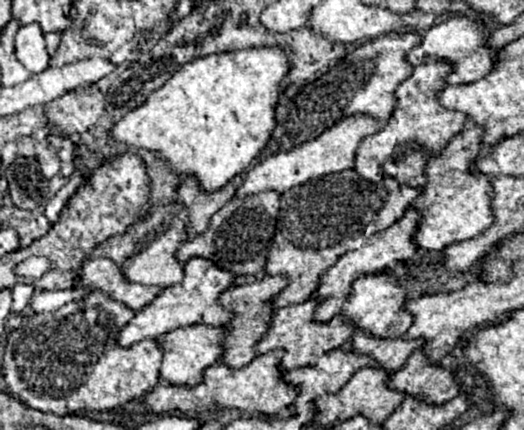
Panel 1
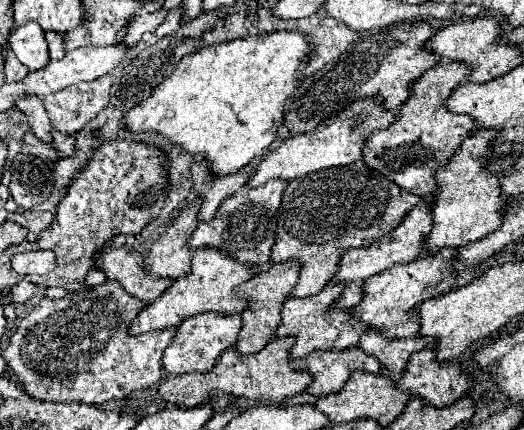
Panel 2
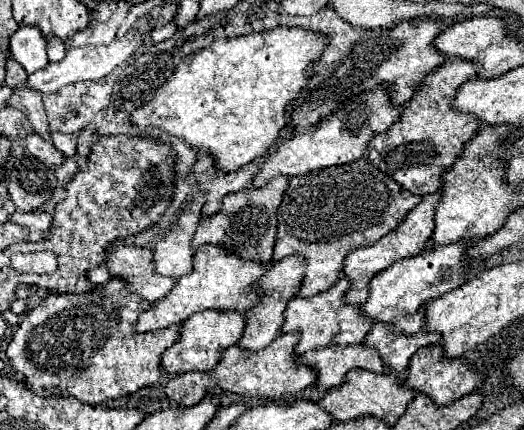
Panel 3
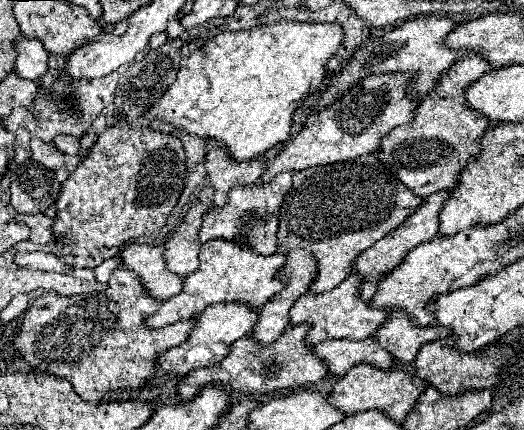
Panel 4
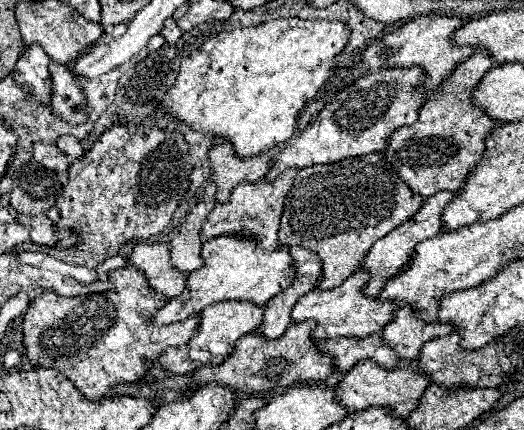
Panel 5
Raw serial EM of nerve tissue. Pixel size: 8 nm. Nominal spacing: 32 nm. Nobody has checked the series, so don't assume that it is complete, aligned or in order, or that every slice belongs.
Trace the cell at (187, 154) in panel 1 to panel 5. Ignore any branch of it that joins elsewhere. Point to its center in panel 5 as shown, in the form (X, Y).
(248, 84)

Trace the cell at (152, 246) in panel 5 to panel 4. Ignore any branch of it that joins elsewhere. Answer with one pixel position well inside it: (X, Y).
(148, 261)

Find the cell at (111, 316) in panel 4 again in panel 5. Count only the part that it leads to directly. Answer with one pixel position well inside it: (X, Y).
(97, 341)

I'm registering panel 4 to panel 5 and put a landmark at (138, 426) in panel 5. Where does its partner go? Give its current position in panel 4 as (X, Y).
(138, 426)

